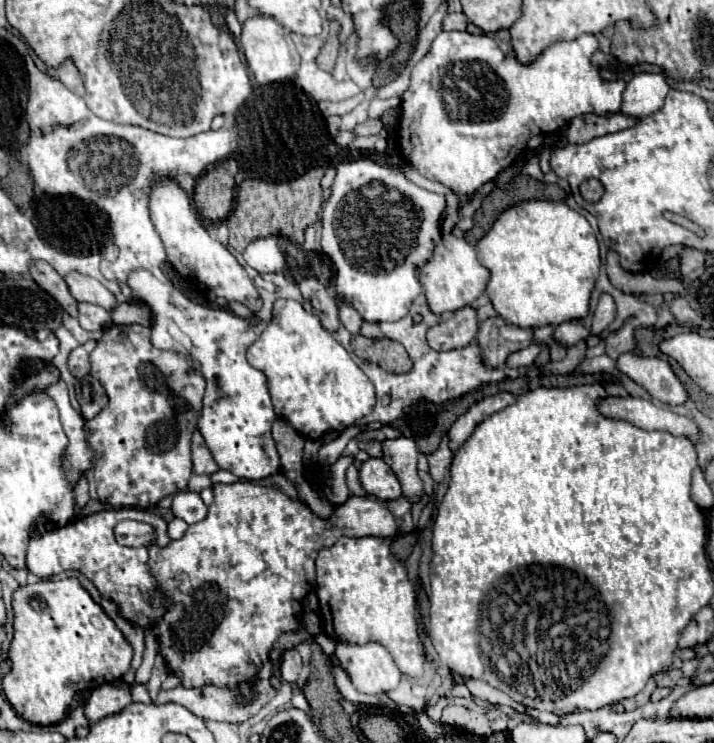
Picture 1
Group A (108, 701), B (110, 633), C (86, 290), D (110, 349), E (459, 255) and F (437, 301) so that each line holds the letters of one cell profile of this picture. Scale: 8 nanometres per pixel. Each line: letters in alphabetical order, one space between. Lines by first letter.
A
B
C
D
E F

